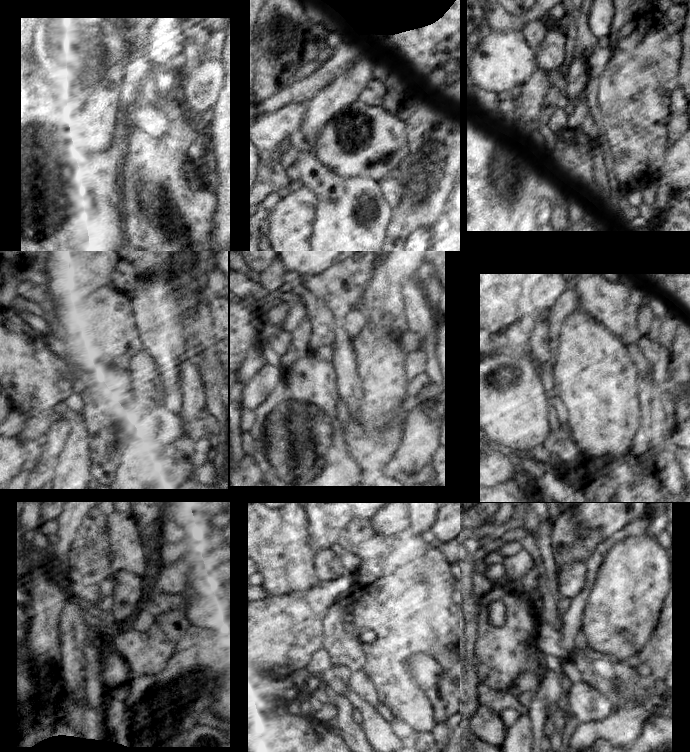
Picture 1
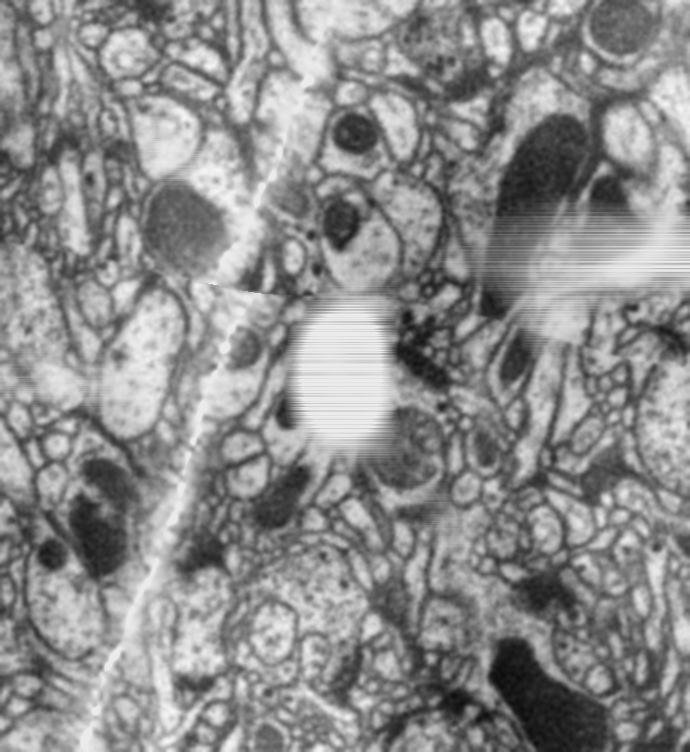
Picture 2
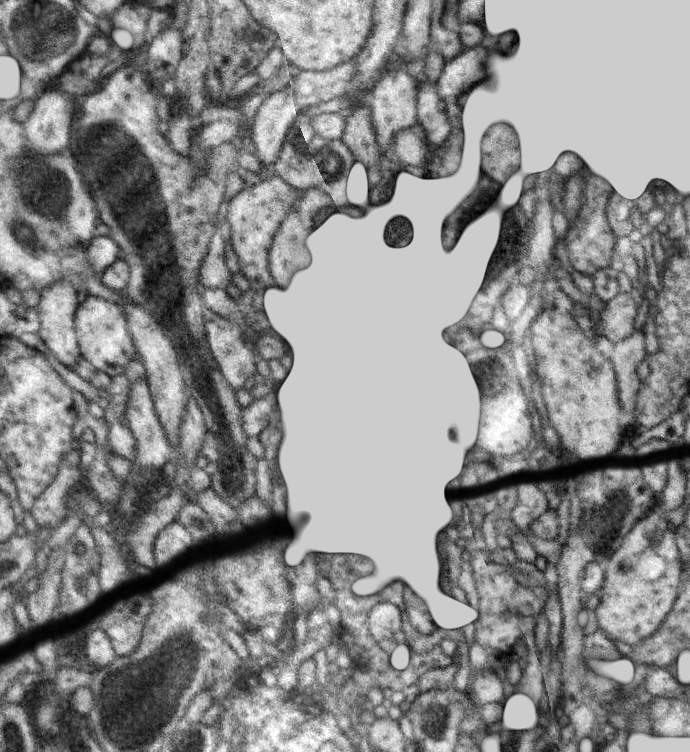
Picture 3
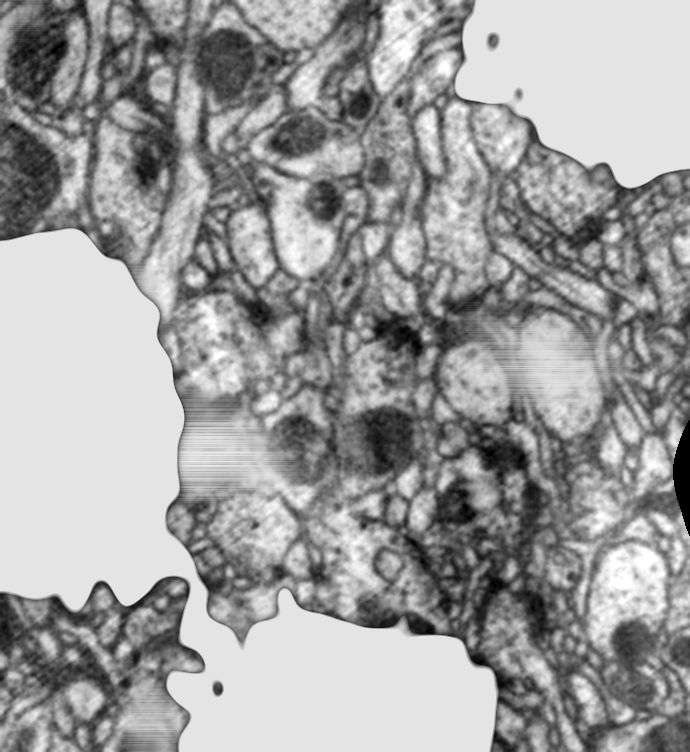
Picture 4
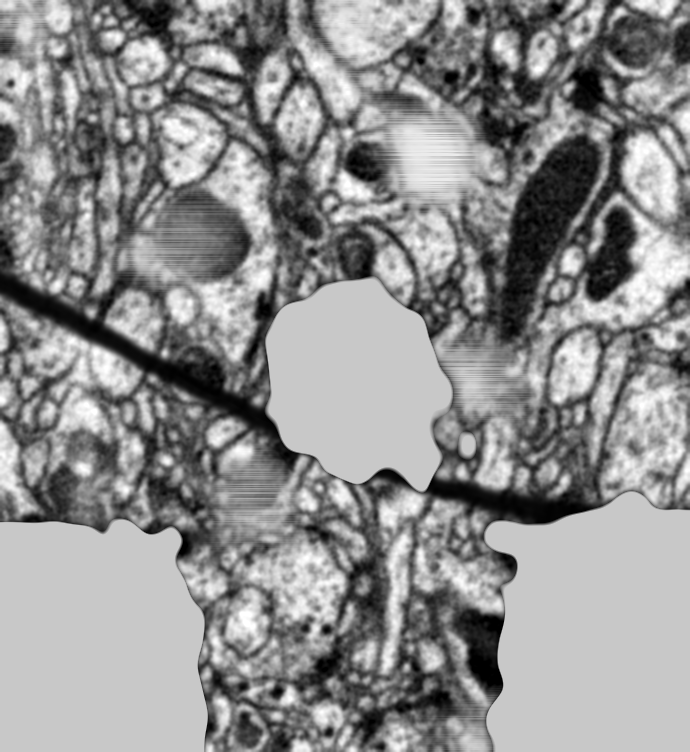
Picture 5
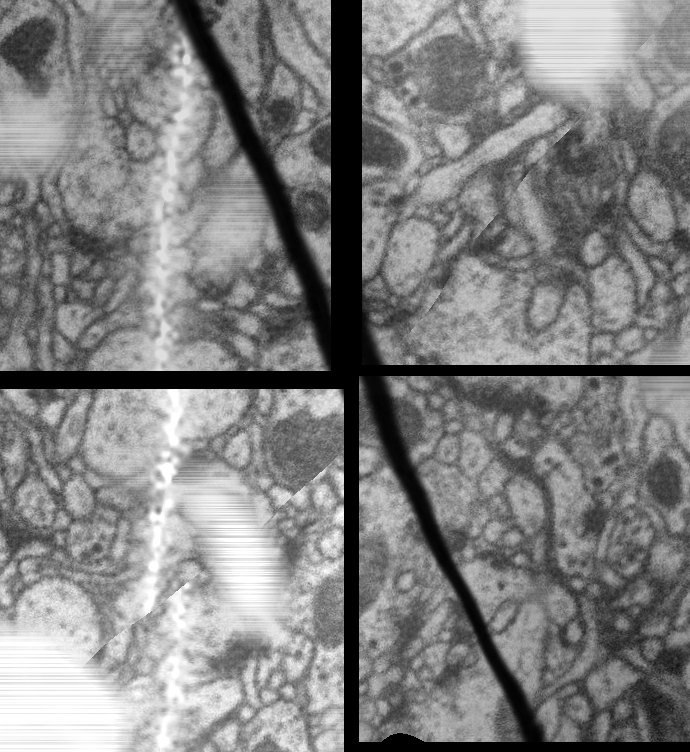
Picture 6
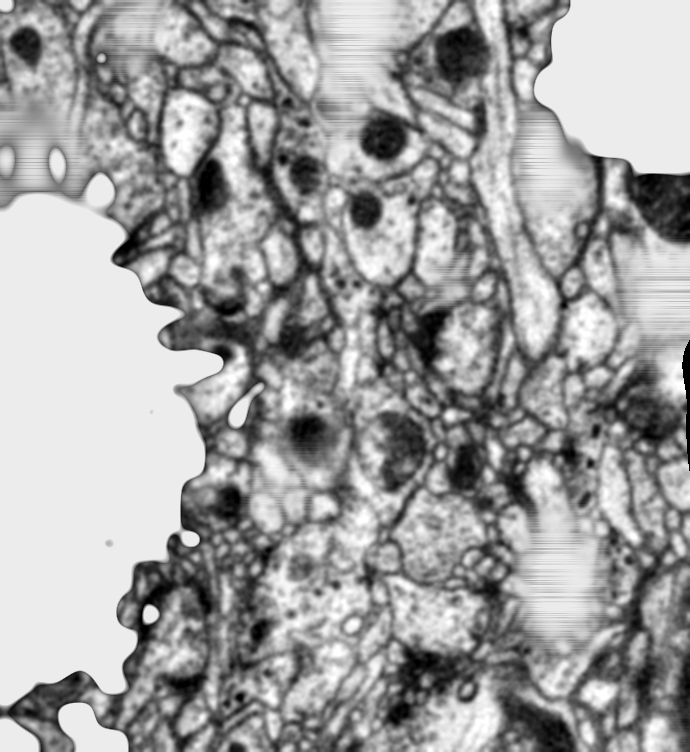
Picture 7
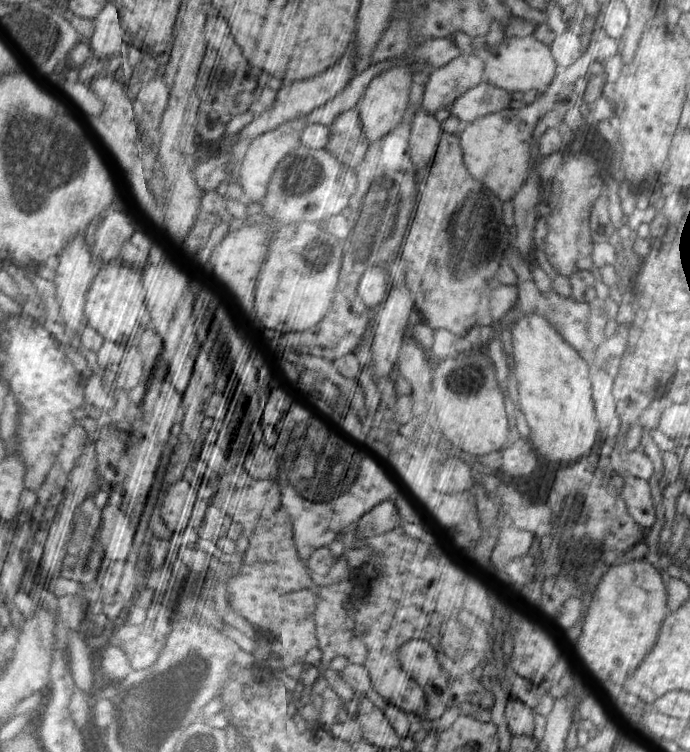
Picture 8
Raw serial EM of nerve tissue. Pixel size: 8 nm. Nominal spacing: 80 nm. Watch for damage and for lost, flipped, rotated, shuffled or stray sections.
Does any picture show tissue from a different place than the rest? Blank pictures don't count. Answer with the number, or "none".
none

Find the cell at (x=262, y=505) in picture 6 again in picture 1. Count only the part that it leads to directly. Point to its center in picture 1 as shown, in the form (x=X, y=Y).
(x=451, y=520)

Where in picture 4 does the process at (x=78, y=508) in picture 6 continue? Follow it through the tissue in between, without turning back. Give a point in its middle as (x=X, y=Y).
(x=609, y=456)

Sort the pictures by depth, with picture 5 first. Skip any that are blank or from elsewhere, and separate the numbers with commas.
5, 2, 3, 8, 1, 7, 4, 6

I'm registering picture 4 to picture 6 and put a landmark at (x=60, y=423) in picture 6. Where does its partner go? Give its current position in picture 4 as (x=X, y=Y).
(x=625, y=391)

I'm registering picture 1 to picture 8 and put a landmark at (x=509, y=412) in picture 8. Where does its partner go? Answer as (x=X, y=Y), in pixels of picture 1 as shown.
(x=553, y=406)

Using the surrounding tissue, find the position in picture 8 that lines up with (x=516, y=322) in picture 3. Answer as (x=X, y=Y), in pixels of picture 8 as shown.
(x=498, y=324)

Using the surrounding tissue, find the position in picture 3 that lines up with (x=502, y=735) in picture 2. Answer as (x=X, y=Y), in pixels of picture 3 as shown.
(x=204, y=715)

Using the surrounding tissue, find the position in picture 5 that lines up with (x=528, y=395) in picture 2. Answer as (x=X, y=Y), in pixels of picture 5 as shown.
(x=493, y=423)

